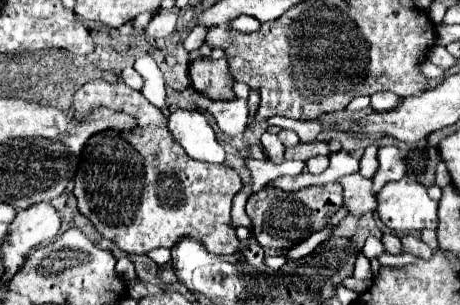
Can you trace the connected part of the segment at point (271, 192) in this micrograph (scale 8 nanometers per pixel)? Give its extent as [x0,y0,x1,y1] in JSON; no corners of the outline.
[246,184,342,250]

